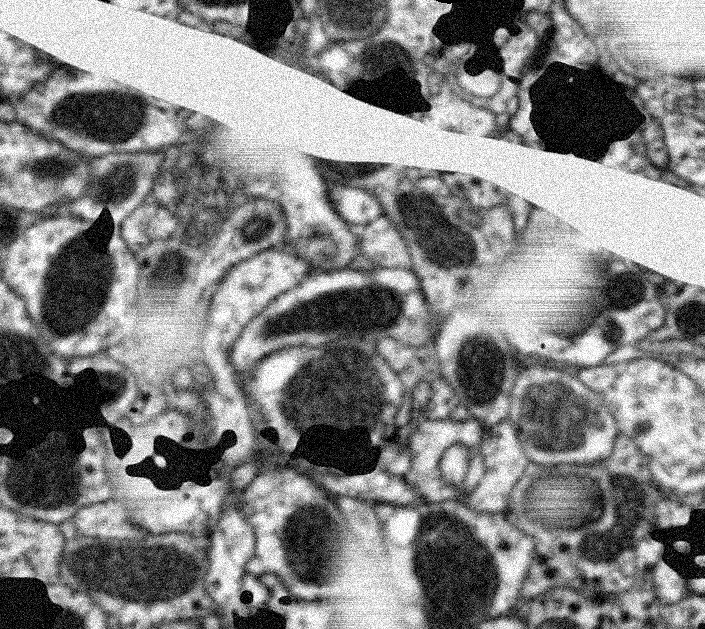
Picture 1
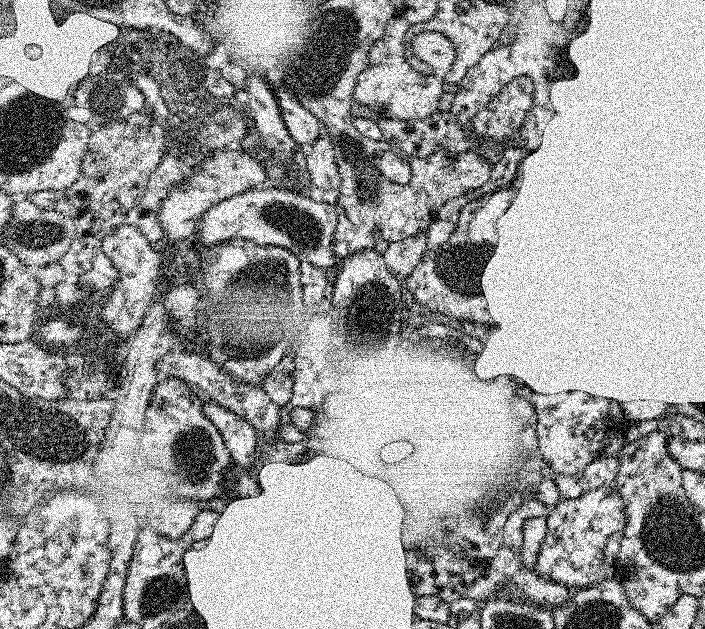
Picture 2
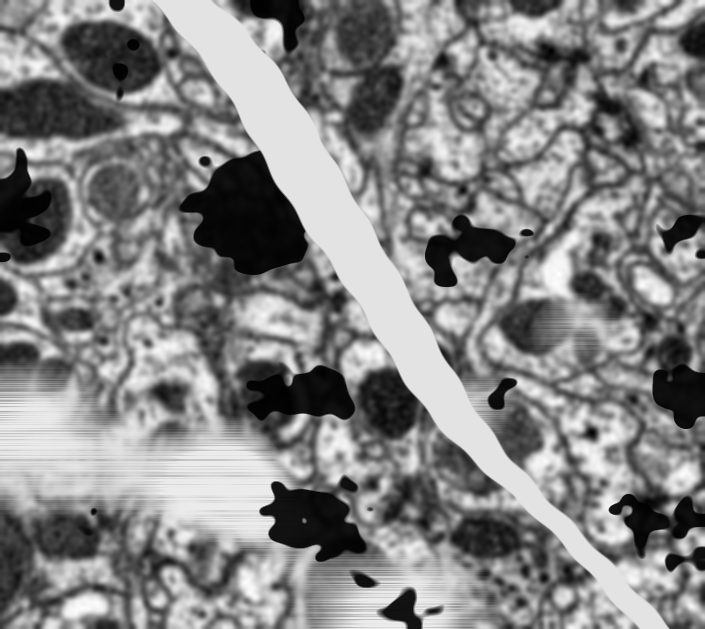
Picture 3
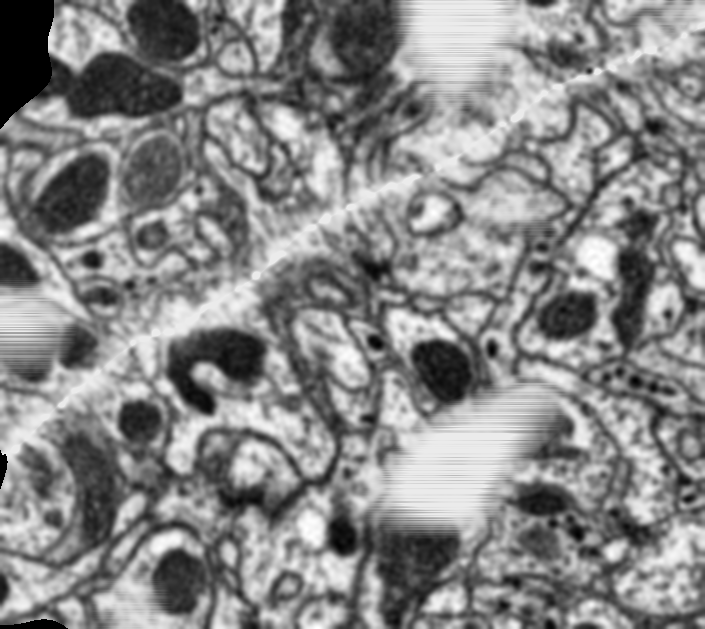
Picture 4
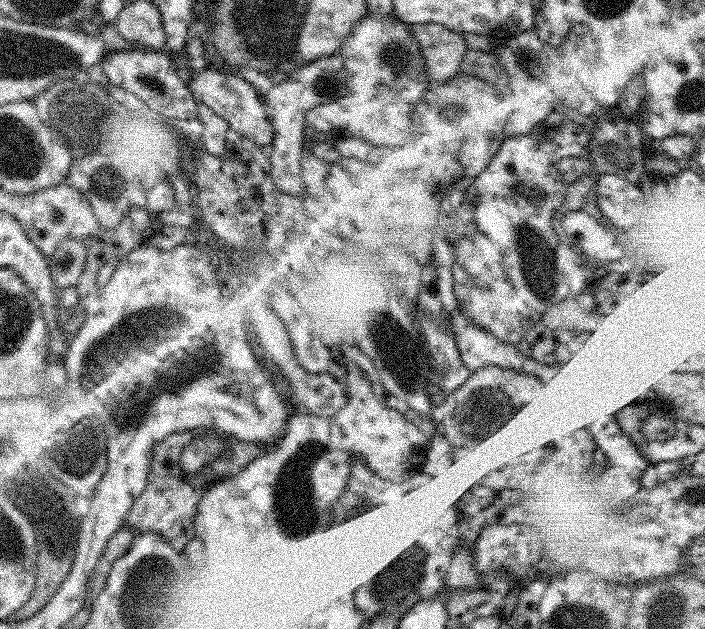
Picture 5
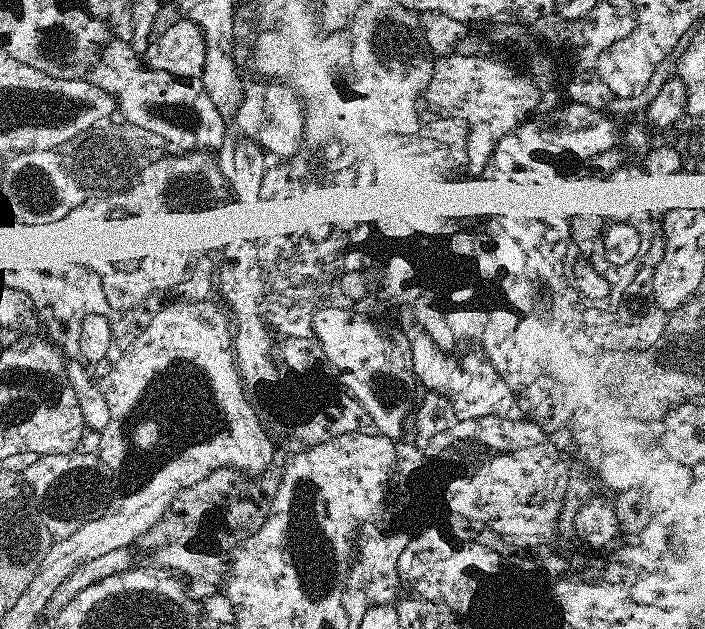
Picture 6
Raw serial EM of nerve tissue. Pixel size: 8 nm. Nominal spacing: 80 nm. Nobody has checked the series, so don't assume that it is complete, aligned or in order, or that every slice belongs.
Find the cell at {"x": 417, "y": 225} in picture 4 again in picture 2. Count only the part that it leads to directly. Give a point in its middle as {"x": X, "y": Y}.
{"x": 392, "y": 167}

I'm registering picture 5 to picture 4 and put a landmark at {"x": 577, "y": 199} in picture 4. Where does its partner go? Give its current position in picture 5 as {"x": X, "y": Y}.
{"x": 480, "y": 167}

